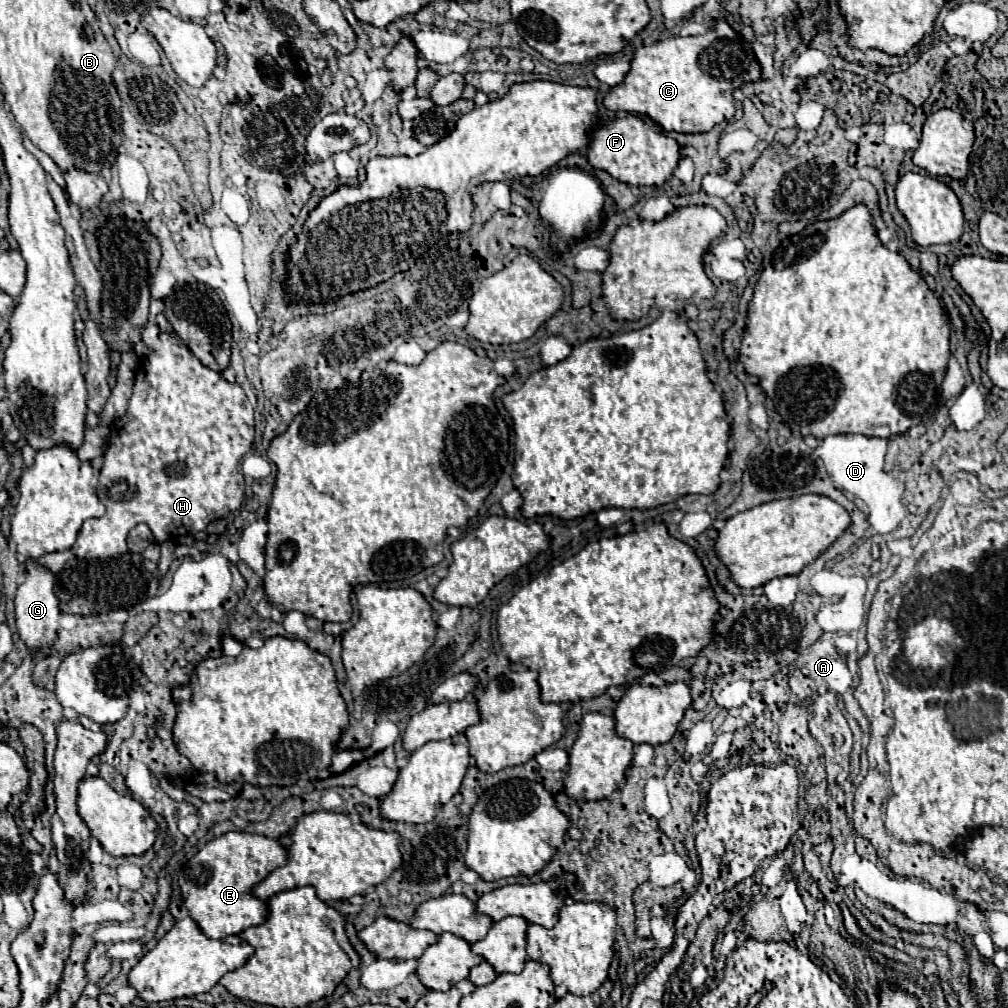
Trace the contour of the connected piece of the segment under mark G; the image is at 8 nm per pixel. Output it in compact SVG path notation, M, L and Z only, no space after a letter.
M26 558L22 562L22 568L24 568L24 582L16 590L16 598L14 598L18 634L26 642L28 648L38 650L42 646L52 646L52 642L56 640L58 616L60 616L58 598L52 590L54 588L54 574L46 566L40 566L36 558Z

